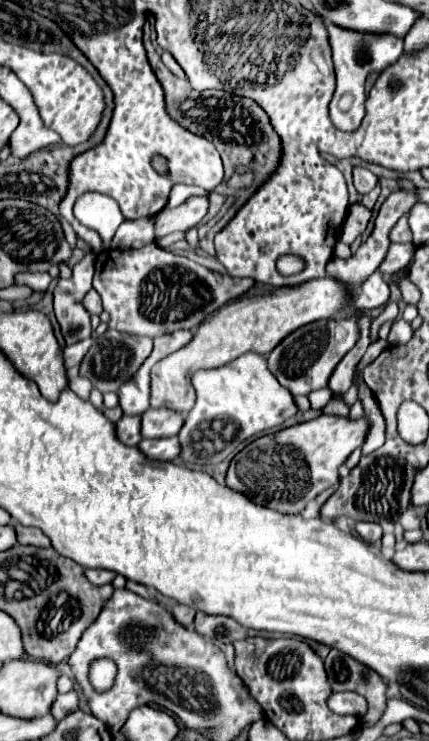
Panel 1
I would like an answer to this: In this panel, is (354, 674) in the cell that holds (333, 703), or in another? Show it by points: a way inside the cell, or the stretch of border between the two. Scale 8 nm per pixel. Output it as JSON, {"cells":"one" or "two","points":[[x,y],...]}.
{"cells":"two","points":[[333,692],[350,691],[356,692],[364,696],[364,698],[366,698],[366,700],[368,701],[368,712],[361,719]]}

